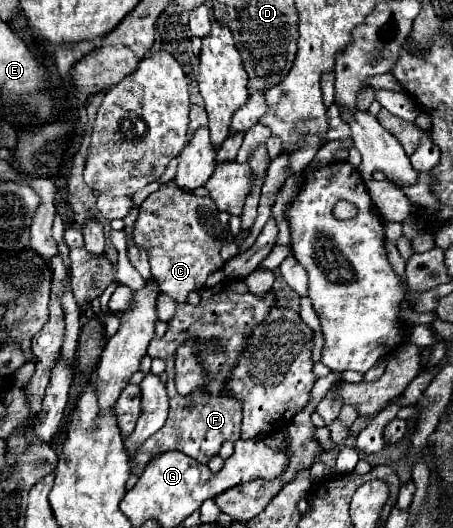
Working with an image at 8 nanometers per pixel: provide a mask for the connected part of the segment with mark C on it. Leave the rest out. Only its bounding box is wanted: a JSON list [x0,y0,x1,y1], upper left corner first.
[134,182,234,302]

